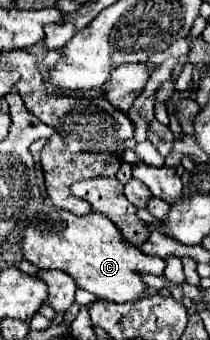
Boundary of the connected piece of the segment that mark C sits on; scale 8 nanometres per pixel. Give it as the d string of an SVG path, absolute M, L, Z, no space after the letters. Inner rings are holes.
M52 211L50 217L36 217L34 221L28 221L22 227L20 249L24 259L34 267L64 271L80 289L86 289L96 297L114 303L144 299L146 285L136 275L136 271L162 275L166 265L162 259L148 257L136 245L126 243L114 223L94 211L88 215Z

